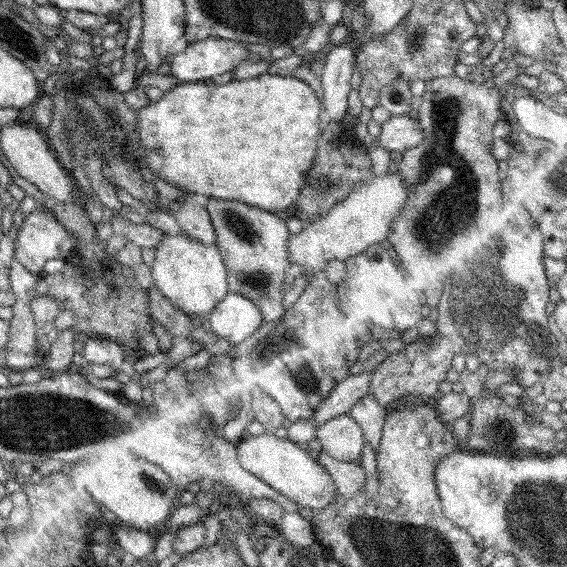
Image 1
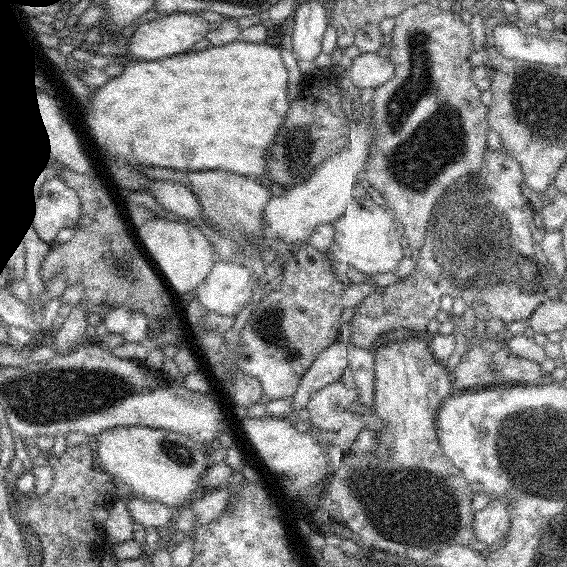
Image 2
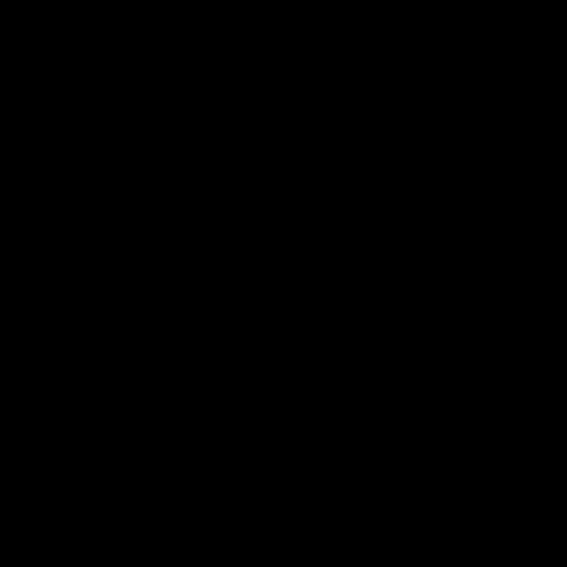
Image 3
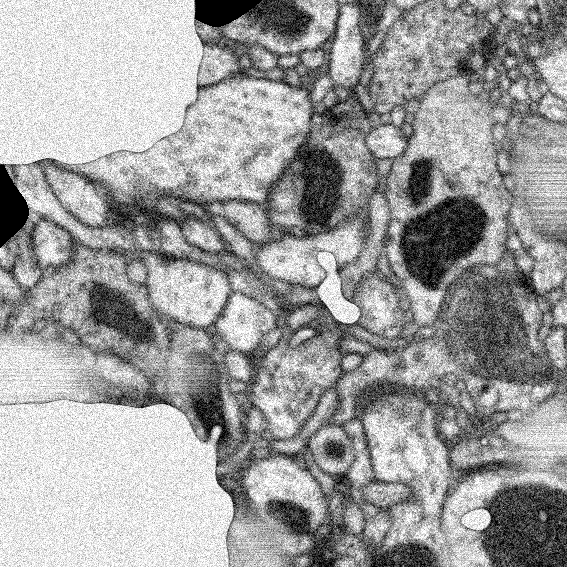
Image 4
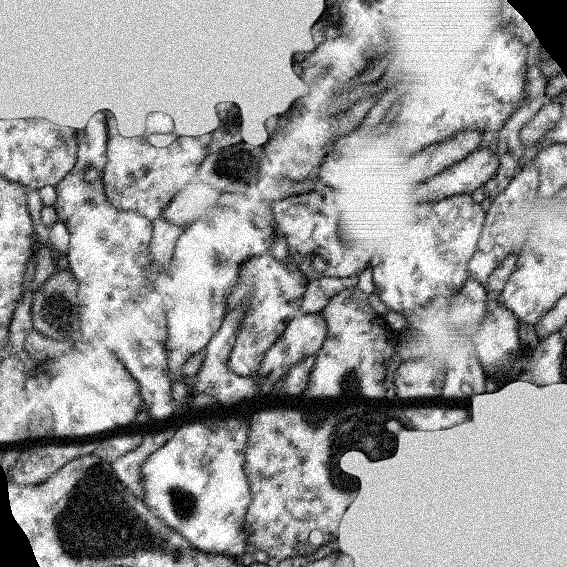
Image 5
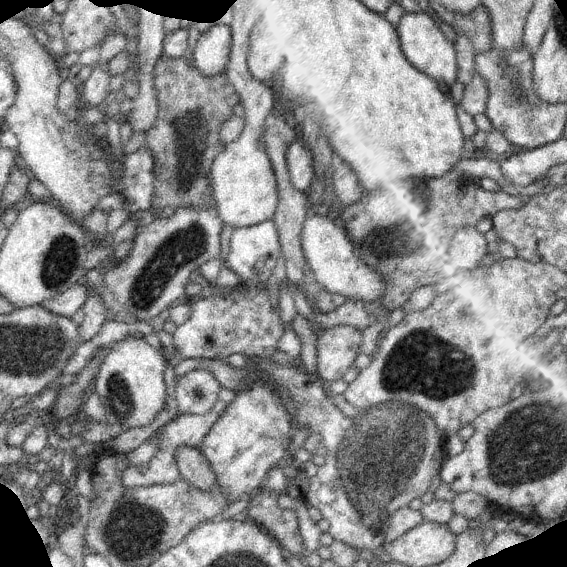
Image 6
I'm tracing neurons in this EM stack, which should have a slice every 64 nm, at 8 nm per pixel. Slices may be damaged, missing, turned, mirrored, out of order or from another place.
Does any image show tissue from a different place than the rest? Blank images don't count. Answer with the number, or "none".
5

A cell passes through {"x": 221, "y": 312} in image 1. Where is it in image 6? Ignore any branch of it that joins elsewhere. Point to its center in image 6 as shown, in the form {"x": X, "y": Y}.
{"x": 254, "y": 249}

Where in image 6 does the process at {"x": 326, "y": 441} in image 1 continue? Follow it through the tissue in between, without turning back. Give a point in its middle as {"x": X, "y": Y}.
{"x": 195, "y": 391}

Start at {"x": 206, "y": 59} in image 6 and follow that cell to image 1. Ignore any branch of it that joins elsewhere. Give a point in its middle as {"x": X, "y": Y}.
{"x": 41, "y": 237}

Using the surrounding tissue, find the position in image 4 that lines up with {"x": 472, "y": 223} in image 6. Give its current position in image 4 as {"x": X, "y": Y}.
{"x": 366, "y": 126}

